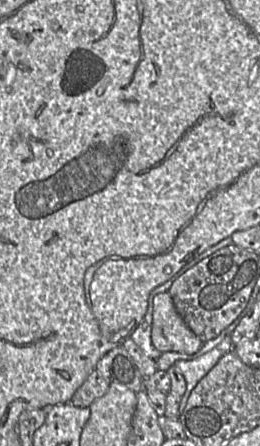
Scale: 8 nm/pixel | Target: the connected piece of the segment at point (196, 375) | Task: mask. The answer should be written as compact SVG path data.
M231 335L225 337L217 346L194 360L177 361L176 366L184 376L187 388L179 404L180 413L184 410L187 400L198 382L218 363L227 353L233 351L234 344Z

